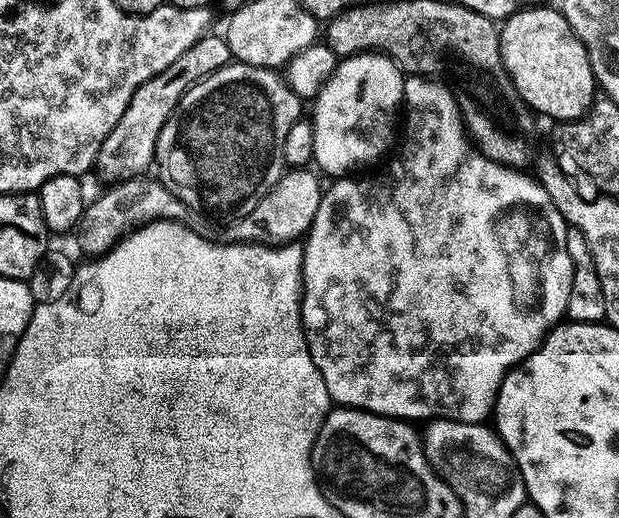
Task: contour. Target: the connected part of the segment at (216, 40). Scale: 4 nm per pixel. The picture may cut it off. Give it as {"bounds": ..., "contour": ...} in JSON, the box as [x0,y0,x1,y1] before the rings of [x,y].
{"bounds":[95,33,233,181],"contour":[[[210,33],[195,41],[195,45],[191,45],[191,49],[183,53],[183,57],[171,61],[171,65],[167,65],[163,73],[148,79],[137,90],[135,97],[131,97],[127,109],[123,109],[123,117],[119,117],[115,129],[107,133],[99,149],[95,167],[98,172],[101,170],[103,178],[109,179],[105,181],[120,181],[144,176],[148,172],[145,170],[148,167],[150,170],[154,166],[153,154],[159,133],[163,125],[167,125],[171,113],[177,108],[181,98],[189,92],[189,88],[218,71],[220,67],[225,67],[232,59],[233,54],[224,34]]]}

